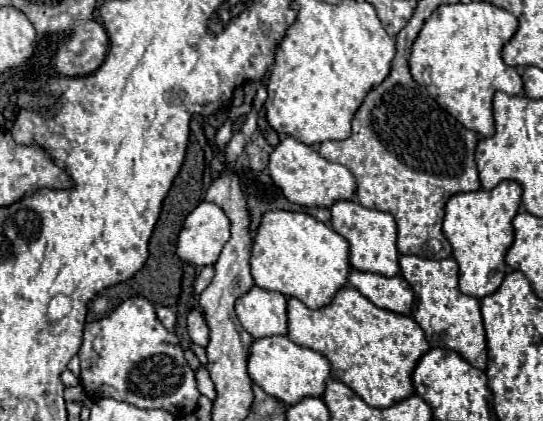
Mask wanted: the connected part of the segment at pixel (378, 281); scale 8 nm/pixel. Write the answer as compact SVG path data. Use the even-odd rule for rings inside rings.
M352 270L348 276L348 282L360 290L370 302L376 302L376 306L410 316L412 306L414 306L414 290L404 282L402 276L380 276L380 274L370 274L370 272L358 272Z

